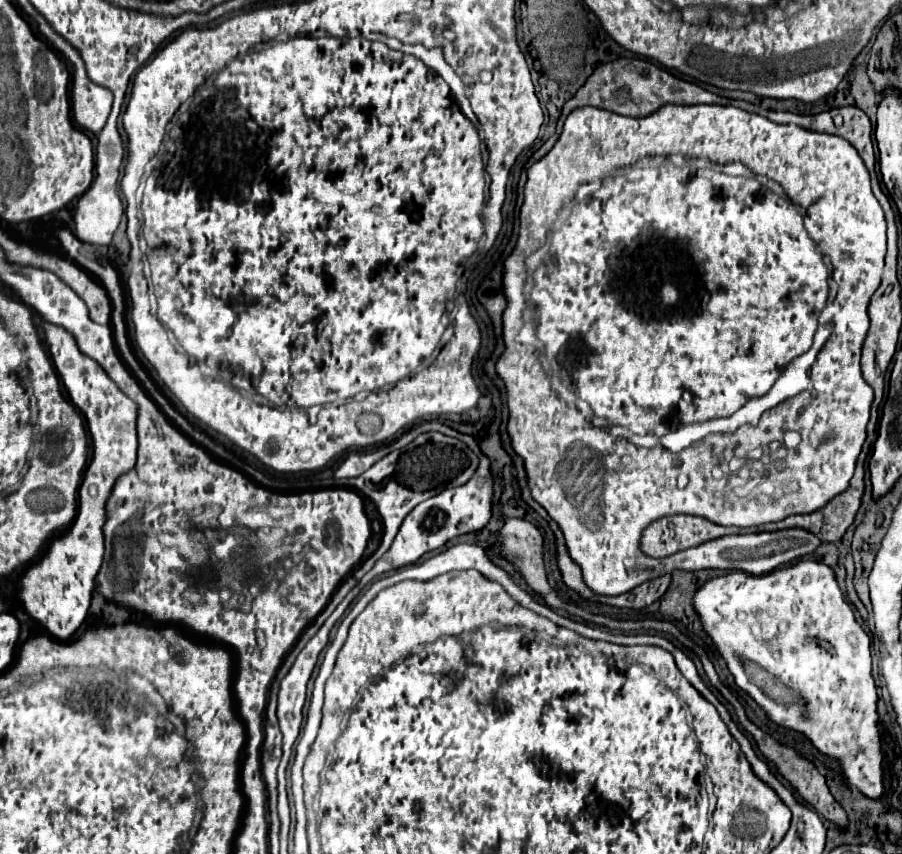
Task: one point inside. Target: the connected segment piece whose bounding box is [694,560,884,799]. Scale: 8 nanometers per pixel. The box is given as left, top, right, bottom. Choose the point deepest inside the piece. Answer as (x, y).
(794, 623)

